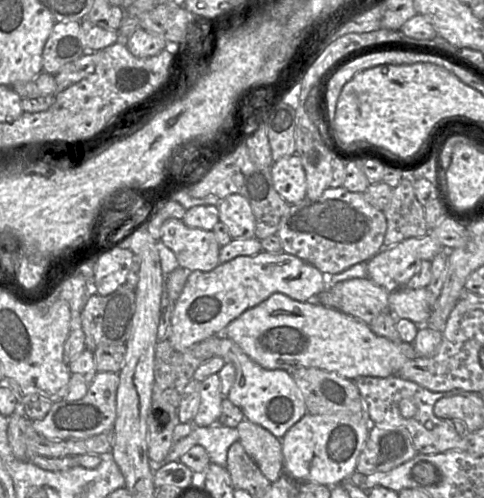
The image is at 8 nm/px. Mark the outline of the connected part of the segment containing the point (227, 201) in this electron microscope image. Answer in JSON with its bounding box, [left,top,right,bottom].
[218,194,255,239]

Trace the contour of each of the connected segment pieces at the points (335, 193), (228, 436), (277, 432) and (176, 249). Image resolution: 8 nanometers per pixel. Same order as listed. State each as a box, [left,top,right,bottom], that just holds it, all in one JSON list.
[[275,186,387,274],[164,423,238,467],[216,333,308,439],[160,219,221,272]]

